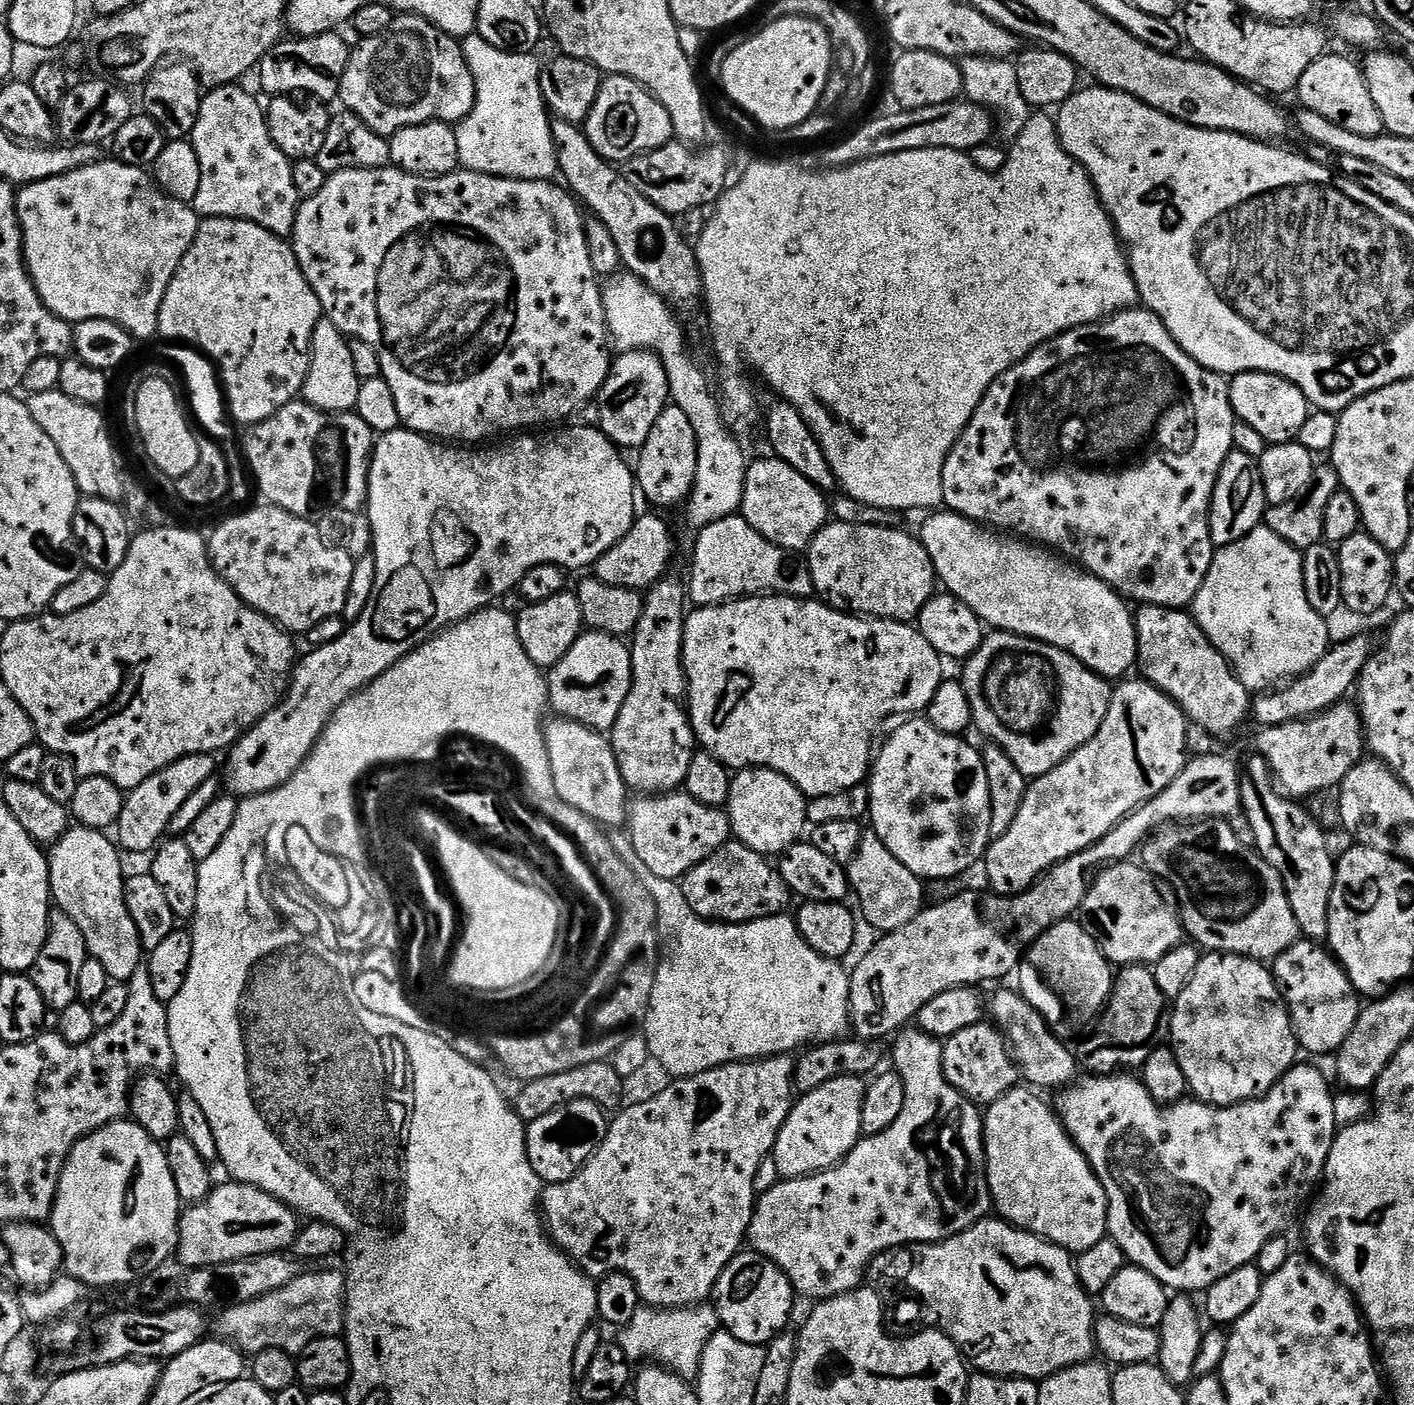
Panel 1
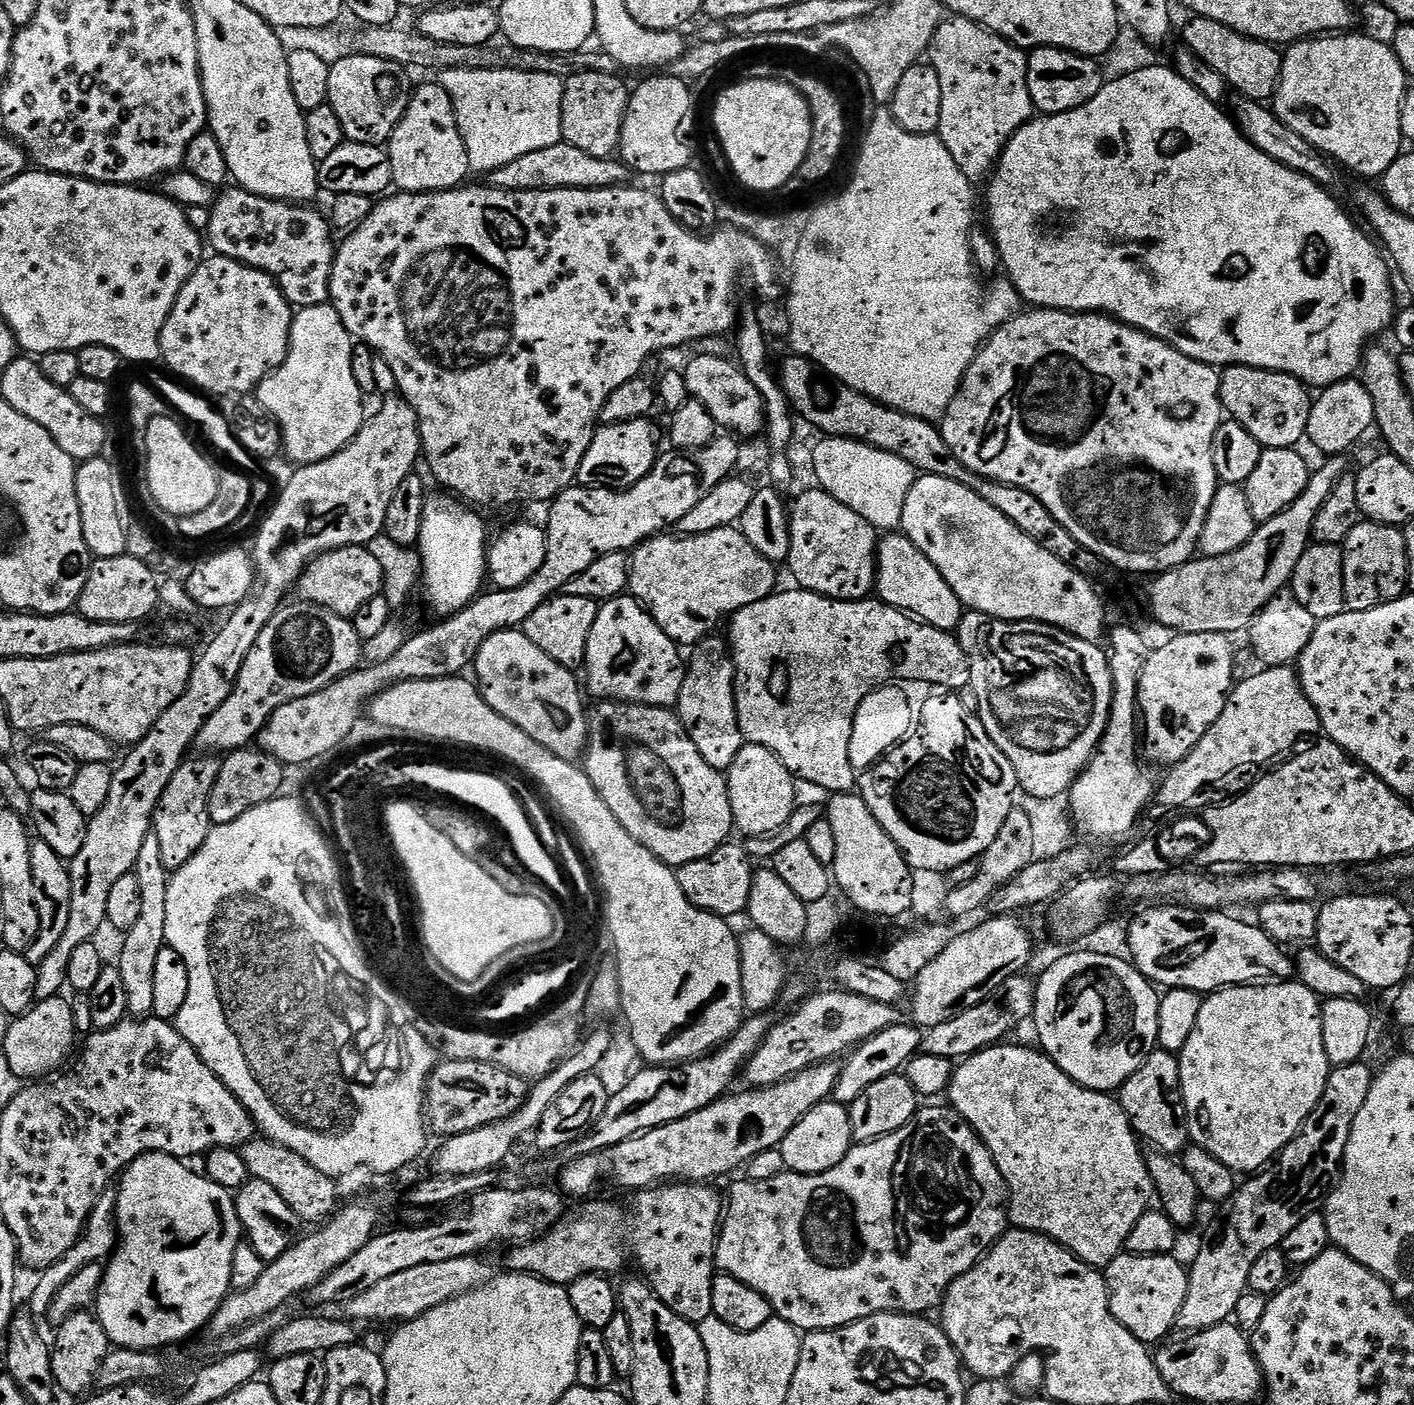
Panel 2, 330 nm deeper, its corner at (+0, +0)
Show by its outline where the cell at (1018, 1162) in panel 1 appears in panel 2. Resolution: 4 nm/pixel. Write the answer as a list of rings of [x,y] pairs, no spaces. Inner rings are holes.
[[[1001,1042],[993,1047],[983,1048],[982,1051],[967,1057],[952,1073],[952,1083],[948,1085],[946,1100],[952,1103],[951,1107],[954,1111],[980,1135],[980,1141],[990,1150],[1008,1187],[1007,1209],[1011,1223],[1017,1229],[1049,1236],[1051,1240],[1055,1240],[1057,1244],[1067,1248],[1080,1260],[1085,1260],[1093,1268],[1103,1270],[1108,1267],[1115,1256],[1119,1256],[1125,1251],[1124,1243],[1130,1230],[1134,1230],[1134,1222],[1138,1222],[1138,1218],[1142,1218],[1142,1214],[1149,1211],[1151,1204],[1148,1203],[1153,1203],[1154,1200],[1151,1176],[1147,1170],[1148,1162],[1145,1153],[1143,1151],[1140,1153],[1141,1141],[1138,1139],[1136,1131],[1132,1129],[1128,1115],[1122,1110],[1119,1099],[1115,1095],[1083,1088],[1078,1082],[1070,1079],[1049,1056],[1045,1056],[1043,1051],[1037,1050],[1035,1047],[1033,1047],[1034,1049],[1023,1048],[1020,1044],[1008,1043],[1012,1042]]]

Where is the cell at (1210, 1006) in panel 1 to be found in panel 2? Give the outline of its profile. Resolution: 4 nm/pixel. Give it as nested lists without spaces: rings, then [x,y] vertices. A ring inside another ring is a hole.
[[[1261,982],[1258,984],[1236,984],[1232,988],[1220,988],[1216,992],[1209,992],[1202,999],[1202,1010],[1198,1010],[1198,1022],[1194,1026],[1194,1030],[1190,1033],[1190,1038],[1186,1041],[1186,1046],[1179,1052],[1180,1057],[1180,1085],[1182,1086],[1182,1098],[1186,1106],[1186,1114],[1188,1115],[1188,1139],[1195,1147],[1204,1148],[1214,1158],[1218,1158],[1218,1162],[1222,1162],[1226,1167],[1231,1168],[1237,1174],[1255,1174],[1261,1170],[1267,1169],[1269,1165],[1275,1161],[1282,1149],[1299,1134],[1301,1126],[1306,1122],[1306,1118],[1310,1118],[1310,1114],[1314,1110],[1314,1106],[1318,1106],[1318,1102],[1322,1098],[1322,1094],[1326,1090],[1326,1082],[1330,1065],[1326,1058],[1326,1046],[1322,1038],[1322,1000],[1321,997],[1315,996],[1305,984],[1299,982]]]

